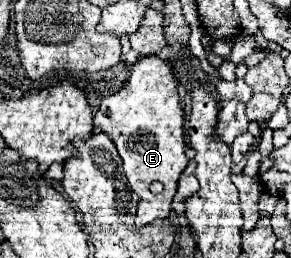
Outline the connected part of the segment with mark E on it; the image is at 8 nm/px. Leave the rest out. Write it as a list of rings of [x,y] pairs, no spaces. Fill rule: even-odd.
[[[156,54],[138,58],[138,62],[130,66],[130,78],[126,86],[102,100],[94,116],[94,130],[104,132],[116,144],[124,162],[124,174],[132,190],[140,196],[136,226],[146,226],[154,220],[168,218],[170,204],[178,188],[178,178],[188,164],[184,154],[184,110],[180,108],[178,82],[168,62]],[[154,180],[164,184],[162,194],[150,192],[150,184]]]

